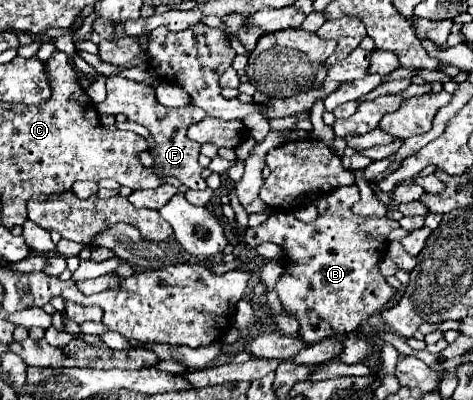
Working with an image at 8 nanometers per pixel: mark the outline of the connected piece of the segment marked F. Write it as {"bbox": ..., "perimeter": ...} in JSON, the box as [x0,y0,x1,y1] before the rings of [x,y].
{"bbox":[96,76,206,190],"perimeter":[[[108,76],[106,80],[106,99],[96,105],[101,115],[124,114],[130,122],[138,122],[144,128],[148,128],[150,136],[154,138],[154,146],[150,148],[150,154],[154,158],[154,172],[162,178],[174,176],[178,178],[186,188],[190,190],[206,190],[206,178],[202,176],[202,166],[198,164],[200,156],[200,144],[192,142],[186,136],[186,130],[190,124],[200,122],[206,118],[206,112],[198,110],[196,106],[184,106],[184,108],[168,108],[162,106],[156,98],[156,92],[152,86],[122,78],[122,76]]]}

